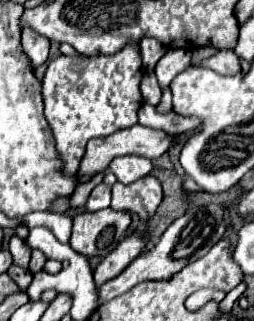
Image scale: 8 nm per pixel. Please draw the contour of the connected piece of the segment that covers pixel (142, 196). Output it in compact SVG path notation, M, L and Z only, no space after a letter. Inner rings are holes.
M145 176L143 180L129 184L129 186L125 186L125 184L121 186L115 182L111 208L137 212L141 218L141 228L147 230L147 218L153 216L161 198L163 198L163 192L161 192L159 180L153 176Z

